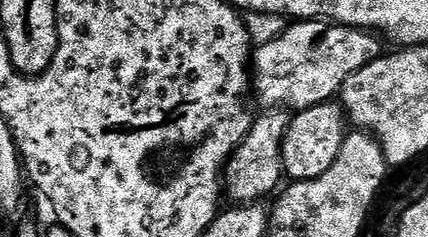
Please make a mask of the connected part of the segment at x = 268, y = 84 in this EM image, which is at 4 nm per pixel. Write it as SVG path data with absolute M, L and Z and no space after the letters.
M293 21L278 40L255 47L250 63L254 98L256 94L264 108L287 108L292 112L333 101L354 72L381 57L379 41L373 31L344 26L340 22Z

